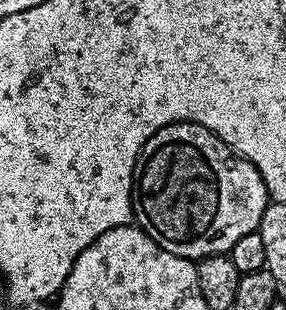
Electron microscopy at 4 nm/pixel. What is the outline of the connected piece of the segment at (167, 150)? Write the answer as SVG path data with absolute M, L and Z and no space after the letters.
M171 123L162 129L158 129L158 133L154 133L154 137L150 137L150 141L146 141L146 145L140 151L140 156L136 162L136 173L132 176L132 214L135 226L141 227L149 237L158 241L158 245L162 245L162 249L166 249L178 257L186 257L193 261L199 261L211 255L228 254L228 250L240 238L246 237L246 233L259 228L262 213L267 209L269 202L268 190L254 164L230 150L217 135L210 133L210 129L206 129L197 123Z

